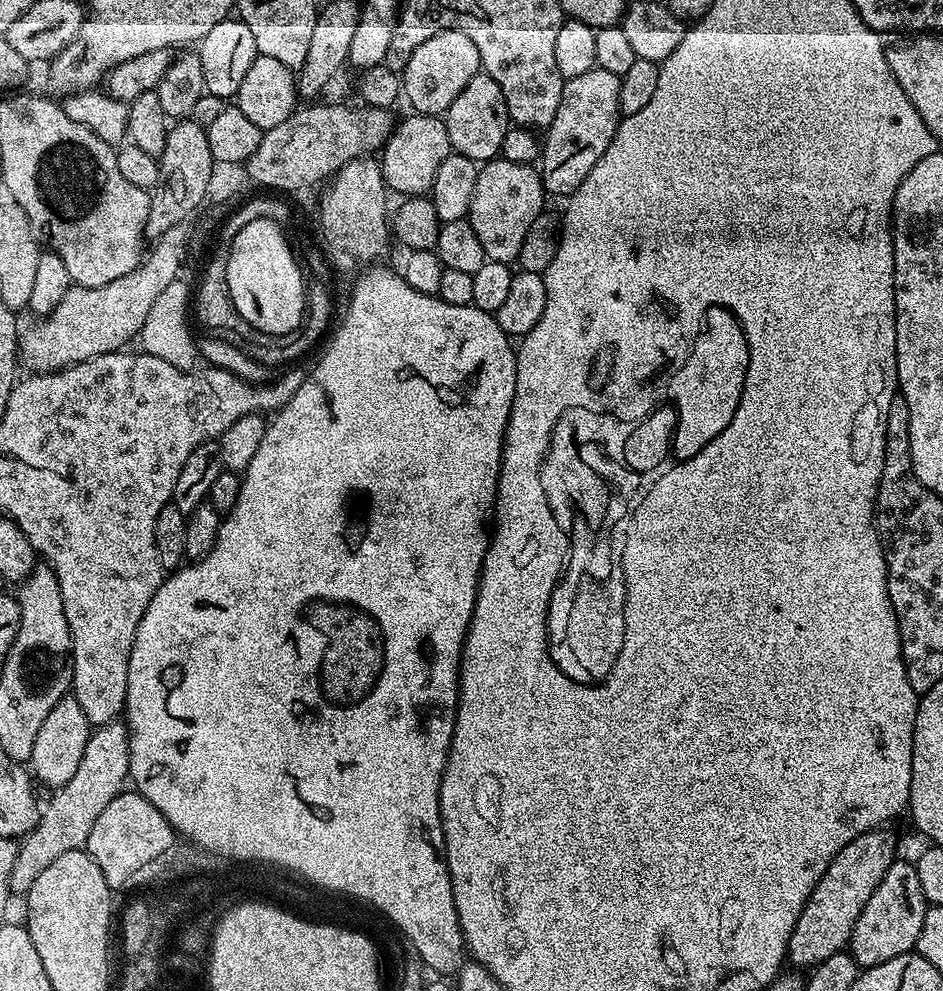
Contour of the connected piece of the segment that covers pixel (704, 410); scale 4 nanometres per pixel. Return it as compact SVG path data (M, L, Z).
M720 302L720 312L708 312L708 316L712 316L712 320L708 320L708 328L712 328L712 332L708 332L708 336L704 336L704 344L696 348L692 368L688 368L688 372L684 372L684 376L672 384L672 392L676 392L676 400L680 400L680 440L676 440L676 452L680 452L680 456L692 456L692 452L696 452L696 448L700 448L708 436L716 436L716 432L726 434L728 428L723 428L724 420L732 416L732 408L738 410L736 396L740 396L740 380L744 380L744 340L740 340L740 328L736 328L736 324L724 316L724 312L737 310L733 303Z

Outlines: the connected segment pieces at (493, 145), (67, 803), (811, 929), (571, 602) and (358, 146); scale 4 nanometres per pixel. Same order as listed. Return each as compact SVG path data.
M481 70L474 78L470 78L470 82L466 82L466 90L462 90L458 98L454 98L443 121L450 134L453 152L460 152L477 162L497 159L500 156L502 138L506 138L510 127L506 98L502 98L498 82L494 82L494 78Z
M123 719L111 720L108 724L91 729L85 753L82 754L74 776L51 793L53 796L49 798L48 805L43 805L36 825L23 837L12 871L10 888L13 893L26 894L30 886L38 882L38 874L42 874L42 870L46 870L46 866L50 866L54 858L75 848L83 849L87 845L98 814L102 814L102 810L110 806L112 799L125 791L126 781L129 779L129 762L128 725Z
M877 826L838 850L826 874L822 874L818 886L814 886L806 906L802 906L802 914L798 914L798 922L788 943L786 960L789 965L800 970L811 970L830 958L830 954L849 947L858 914L862 914L862 906L870 902L870 894L878 890L878 882L882 882L886 870L890 870L892 861L898 856L896 836L888 830L887 827Z
M606 536L601 538L594 547L585 547L582 555L574 562L577 572L568 572L568 580L560 584L560 592L556 592L556 600L552 600L552 652L556 652L553 662L558 666L558 670L562 670L562 674L566 674L571 680L577 680L579 684L594 684L605 680L608 671L616 661L616 648L620 648L620 580L616 580L616 572L608 572L608 560L612 560L612 556L608 556L608 548L612 548L608 540L616 540L616 536Z
M342 104L299 107L281 125L269 128L261 135L258 148L246 161L251 181L276 190L302 190L324 179L327 181L352 160L377 153L395 128L396 120L392 118L393 113L389 109L359 107L350 108Z

